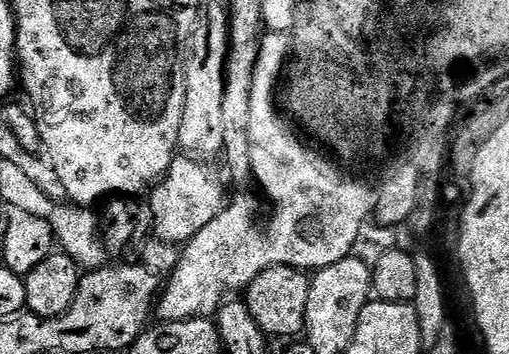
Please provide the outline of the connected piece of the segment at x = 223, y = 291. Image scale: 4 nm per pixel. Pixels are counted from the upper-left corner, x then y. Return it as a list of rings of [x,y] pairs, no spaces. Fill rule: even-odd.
[[[275,137],[275,145],[279,145],[279,165],[283,169],[256,169],[254,180],[263,188],[263,193],[275,204],[275,214],[267,225],[267,233],[259,229],[251,209],[247,205],[228,204],[223,212],[209,223],[209,227],[201,227],[197,235],[182,246],[183,255],[179,259],[179,270],[175,278],[166,282],[161,296],[157,301],[157,317],[160,322],[184,321],[194,317],[214,318],[228,300],[234,289],[246,290],[247,286],[261,275],[261,271],[270,265],[288,265],[294,269],[304,271],[318,271],[337,263],[341,259],[352,256],[352,249],[357,241],[357,235],[368,222],[372,220],[375,204],[376,190],[370,189],[363,181],[354,181],[342,173],[344,170],[338,165],[324,164],[316,160],[311,153],[295,146],[295,141],[279,141]]]

